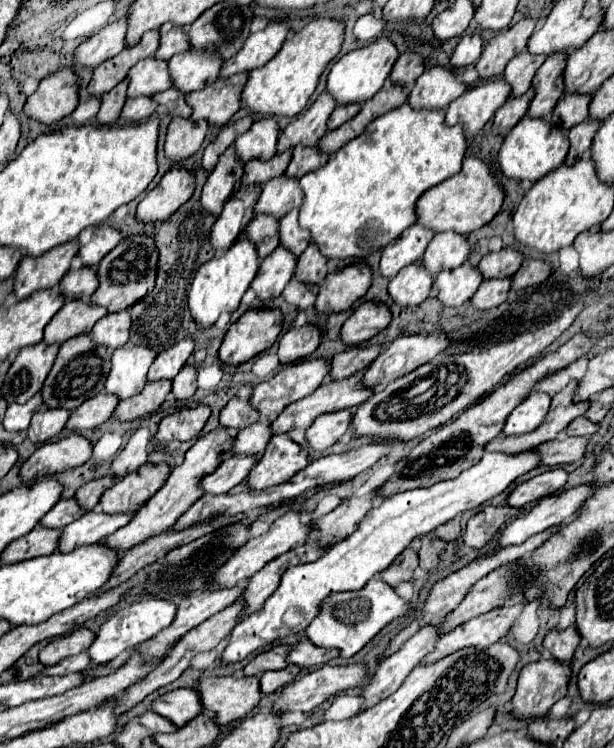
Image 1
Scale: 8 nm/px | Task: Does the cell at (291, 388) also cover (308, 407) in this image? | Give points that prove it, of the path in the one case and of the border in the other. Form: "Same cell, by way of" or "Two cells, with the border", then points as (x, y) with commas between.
Two cells, with the border (271, 420), (281, 414), (289, 404), (302, 400), (309, 396), (309, 394), (313, 394), (324, 383)

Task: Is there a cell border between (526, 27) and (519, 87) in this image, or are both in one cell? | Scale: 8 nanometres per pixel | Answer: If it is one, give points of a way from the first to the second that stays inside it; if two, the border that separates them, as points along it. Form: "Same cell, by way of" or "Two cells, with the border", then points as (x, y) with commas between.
Two cells, with the border (501, 78), (503, 72), (505, 71), (505, 68), (507, 67), (507, 64), (513, 58), (515, 58), (517, 54), (526, 51)

